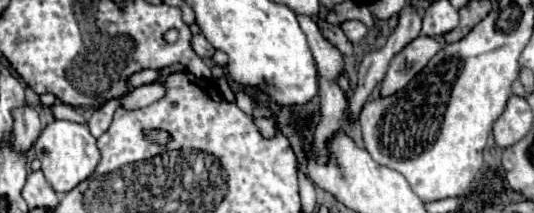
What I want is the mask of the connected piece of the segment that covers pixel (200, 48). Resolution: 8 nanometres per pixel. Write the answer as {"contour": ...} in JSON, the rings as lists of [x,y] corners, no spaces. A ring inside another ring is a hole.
{"contour":[[[202,34],[192,36],[192,50],[194,50],[200,58],[210,58],[210,56],[214,54],[214,46],[212,46]]]}

